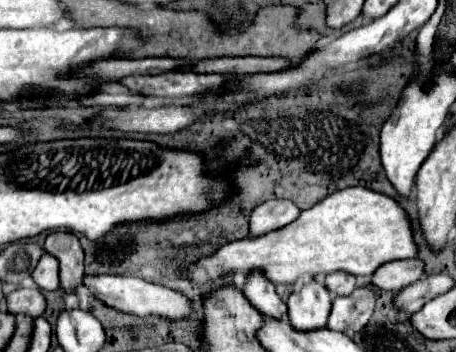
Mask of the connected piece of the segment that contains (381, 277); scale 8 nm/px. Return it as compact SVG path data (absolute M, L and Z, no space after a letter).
M418 258L408 260L394 260L382 264L370 278L370 284L378 290L392 290L398 292L408 284L416 282L422 276L424 264Z

